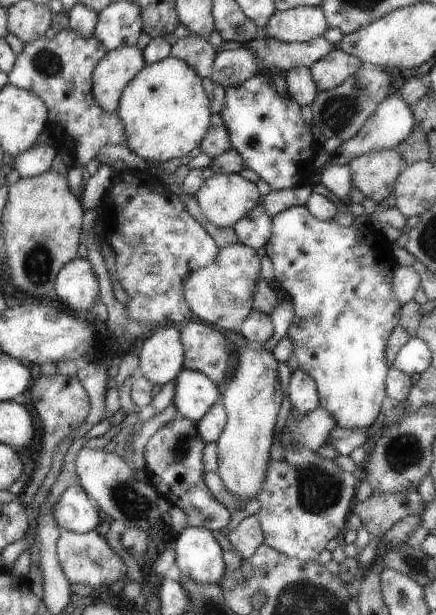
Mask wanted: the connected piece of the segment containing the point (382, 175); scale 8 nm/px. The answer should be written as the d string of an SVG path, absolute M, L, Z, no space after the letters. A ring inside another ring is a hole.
M395 149L373 151L348 162L355 188L376 203L392 200L398 176L407 167L401 152Z

